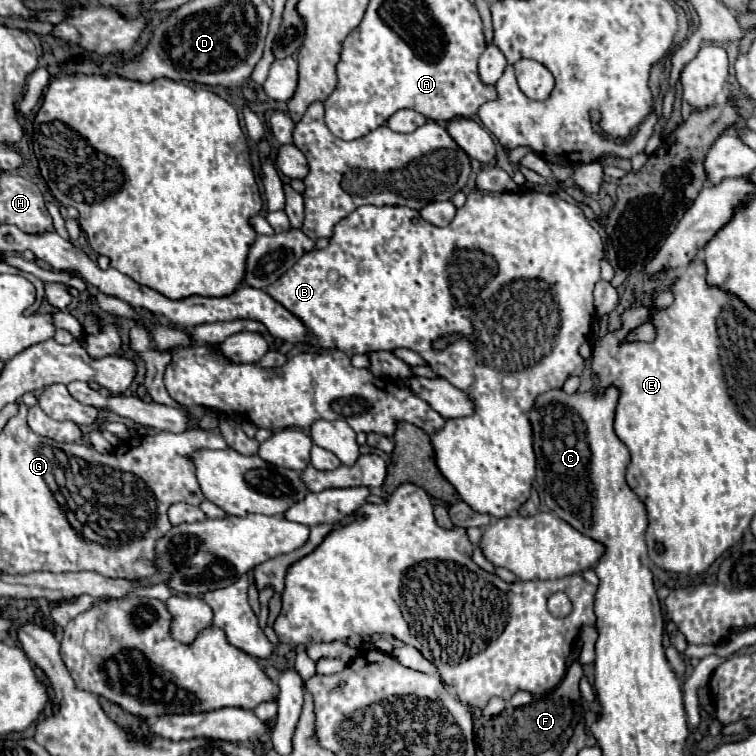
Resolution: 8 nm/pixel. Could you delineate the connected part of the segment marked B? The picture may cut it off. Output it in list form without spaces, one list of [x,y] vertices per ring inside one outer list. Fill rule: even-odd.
[[[473,190],[467,196],[463,208],[457,210],[457,216],[445,228],[437,228],[421,218],[417,210],[407,206],[359,206],[355,212],[339,220],[333,228],[333,236],[329,238],[329,246],[325,250],[309,252],[297,260],[297,264],[285,272],[275,284],[267,288],[267,292],[281,302],[289,312],[299,316],[303,324],[311,330],[315,346],[337,348],[347,356],[367,354],[373,350],[393,350],[395,346],[405,346],[409,350],[419,352],[419,356],[427,362],[427,366],[439,376],[451,382],[455,388],[467,392],[475,404],[475,412],[463,418],[449,418],[439,432],[431,434],[431,444],[435,450],[435,462],[441,474],[455,486],[459,496],[475,510],[487,512],[495,518],[509,516],[515,512],[527,498],[535,478],[535,452],[533,452],[533,436],[531,436],[531,420],[527,412],[535,404],[535,396],[563,388],[569,376],[581,376],[585,368],[585,360],[579,354],[579,346],[587,340],[591,333],[593,314],[595,312],[593,290],[599,280],[599,260],[603,258],[603,242],[599,232],[589,224],[585,214],[577,204],[569,204],[559,196],[543,194],[543,192],[481,192]],[[503,378],[515,378],[517,386],[513,390],[503,386]]]

